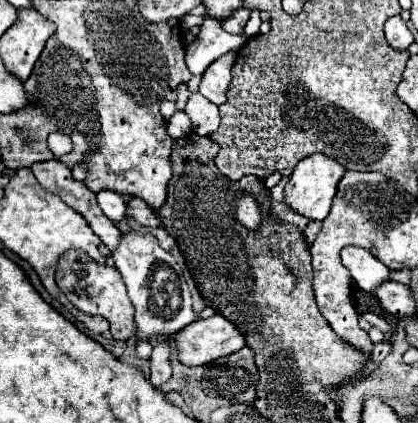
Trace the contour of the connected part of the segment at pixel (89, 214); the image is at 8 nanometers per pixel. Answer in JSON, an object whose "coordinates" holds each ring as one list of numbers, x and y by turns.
{"coordinates":[[44,161,44,163,34,163,34,167,30,167,30,169,44,189,56,193,72,209,76,209,88,221,88,225,96,231,96,235,102,239,102,243,110,251,114,251,114,243,118,243,122,233,106,219,106,215,102,215,96,195,84,183,76,181,72,177,72,171,64,163]]}

